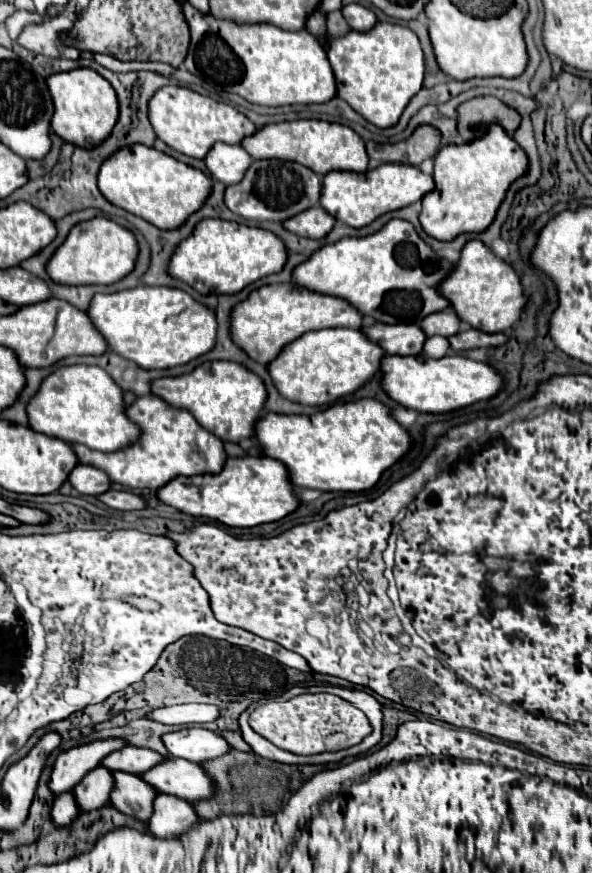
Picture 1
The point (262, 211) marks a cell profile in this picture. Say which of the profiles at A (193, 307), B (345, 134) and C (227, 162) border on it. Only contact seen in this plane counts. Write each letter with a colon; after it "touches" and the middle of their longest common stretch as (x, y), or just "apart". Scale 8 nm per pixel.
A: apart
B: touches (292, 161)
C: touches (243, 176)

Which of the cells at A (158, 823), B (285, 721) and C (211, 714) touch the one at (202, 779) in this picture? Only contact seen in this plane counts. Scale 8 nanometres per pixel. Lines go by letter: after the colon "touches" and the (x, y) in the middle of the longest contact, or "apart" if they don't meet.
A: touches (175, 797)
B: apart
C: apart

